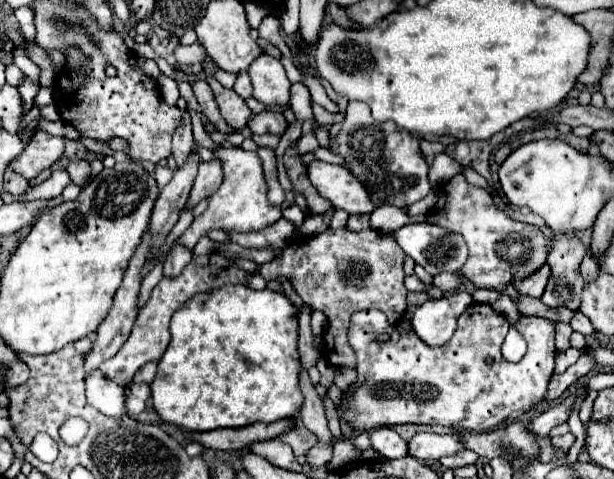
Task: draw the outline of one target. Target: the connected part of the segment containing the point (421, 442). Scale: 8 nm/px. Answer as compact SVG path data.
M419 432L409 440L409 454L423 460L433 462L443 456L453 456L463 450L463 440L457 434L431 434Z

